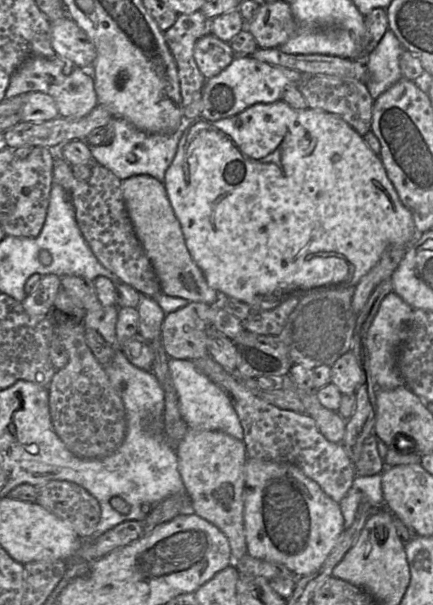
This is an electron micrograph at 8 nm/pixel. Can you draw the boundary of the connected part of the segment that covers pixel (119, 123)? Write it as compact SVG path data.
M114 117L102 127L113 131L112 142L108 145L89 146L89 149L95 164L105 167L122 181L136 175L148 175L163 183L166 170L176 154L179 140L192 120L194 119L183 119L173 134L150 134L137 129L123 118Z

